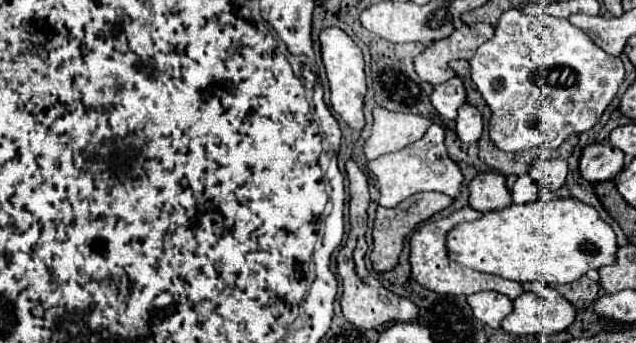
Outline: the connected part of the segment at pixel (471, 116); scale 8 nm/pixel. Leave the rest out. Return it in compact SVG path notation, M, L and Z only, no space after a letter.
M465 103L461 109L459 109L459 115L455 119L457 127L457 135L463 143L477 143L483 135L483 119L481 119L481 113L477 107Z

